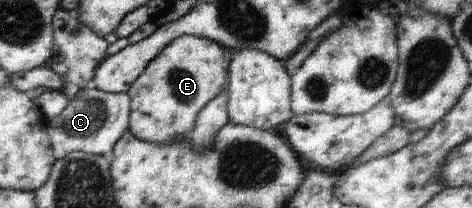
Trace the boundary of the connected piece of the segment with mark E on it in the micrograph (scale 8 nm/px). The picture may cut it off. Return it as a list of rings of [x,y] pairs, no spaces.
[[[197,36],[179,37],[154,57],[131,85],[128,130],[133,137],[157,145],[187,142],[201,109],[226,91],[228,69],[226,50],[219,43]]]

